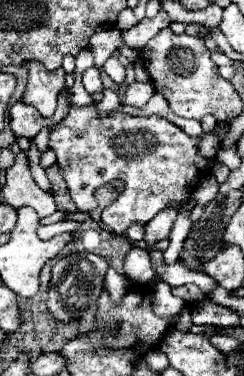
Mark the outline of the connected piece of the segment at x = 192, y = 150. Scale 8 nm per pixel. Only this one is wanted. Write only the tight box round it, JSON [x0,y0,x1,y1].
[48,102,212,234]

